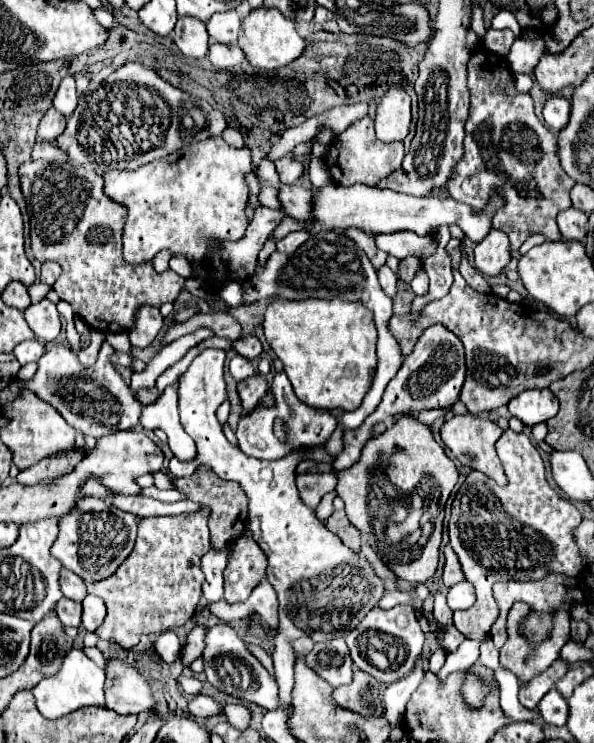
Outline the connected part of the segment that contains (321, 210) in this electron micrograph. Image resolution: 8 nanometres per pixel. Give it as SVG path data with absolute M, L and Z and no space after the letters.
M327 185L319 189L315 203L313 203L313 215L315 223L307 223L305 229L309 229L313 235L323 231L323 229L349 229L349 227L359 227L367 233L379 235L379 233L395 233L395 231L413 231L417 235L427 235L429 231L439 229L441 225L459 225L471 241L479 243L489 229L491 229L491 219L495 211L503 205L499 195L493 195L489 207L481 213L473 211L469 205L459 203L451 197L437 199L437 197L411 197L395 191L383 191L377 187L367 187L367 185Z

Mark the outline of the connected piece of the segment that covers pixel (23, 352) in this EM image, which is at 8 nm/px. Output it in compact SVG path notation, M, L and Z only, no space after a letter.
M31 339L31 341L19 343L13 353L21 365L27 365L31 361L39 361L39 357L45 353L45 345L37 339Z

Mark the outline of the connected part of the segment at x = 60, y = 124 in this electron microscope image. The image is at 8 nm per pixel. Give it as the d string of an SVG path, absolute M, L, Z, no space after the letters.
M51 107L39 123L39 137L45 141L55 141L65 131L65 123L67 123L67 117L63 117L59 111Z

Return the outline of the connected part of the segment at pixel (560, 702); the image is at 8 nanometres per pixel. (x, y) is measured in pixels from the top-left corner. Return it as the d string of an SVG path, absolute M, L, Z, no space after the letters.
M551 689L541 701L539 701L539 713L549 725L565 725L567 723L567 701L559 695L559 691Z

